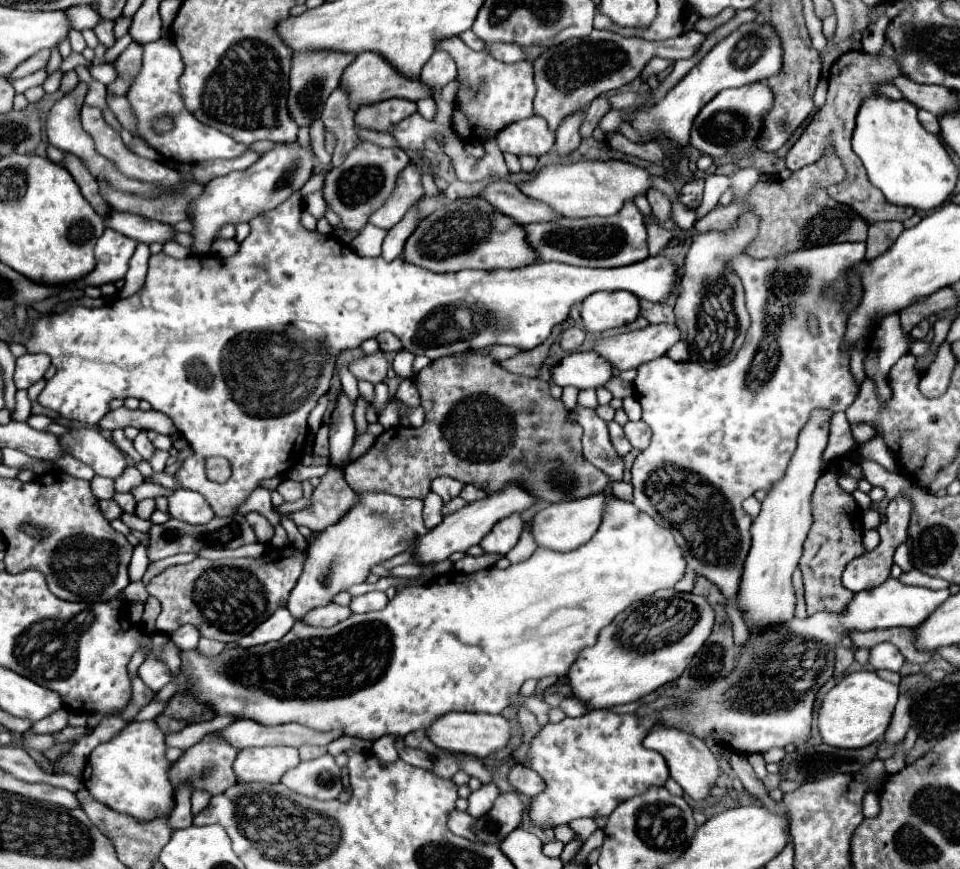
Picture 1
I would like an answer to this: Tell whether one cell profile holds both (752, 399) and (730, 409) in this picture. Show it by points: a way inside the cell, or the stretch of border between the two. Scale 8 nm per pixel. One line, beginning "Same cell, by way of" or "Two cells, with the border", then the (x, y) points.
Same cell, by way of (742, 406)

